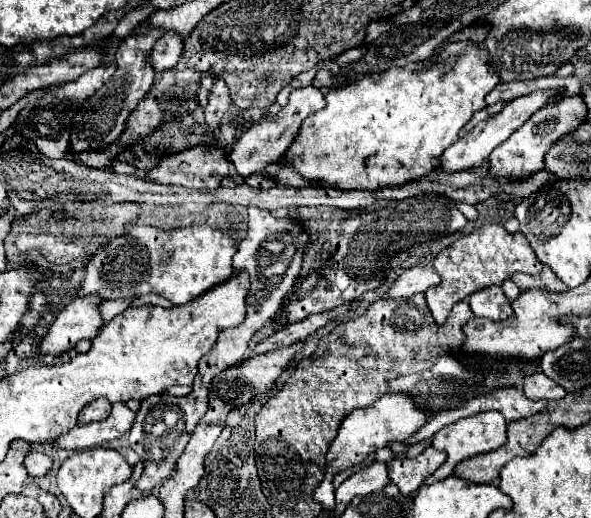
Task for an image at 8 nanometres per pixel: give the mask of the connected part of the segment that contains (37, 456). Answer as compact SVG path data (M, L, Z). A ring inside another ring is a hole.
M30 451L30 455L26 457L24 465L26 465L26 469L28 469L28 473L32 477L44 477L44 475L48 475L52 471L54 463L52 463L52 459L46 453Z

